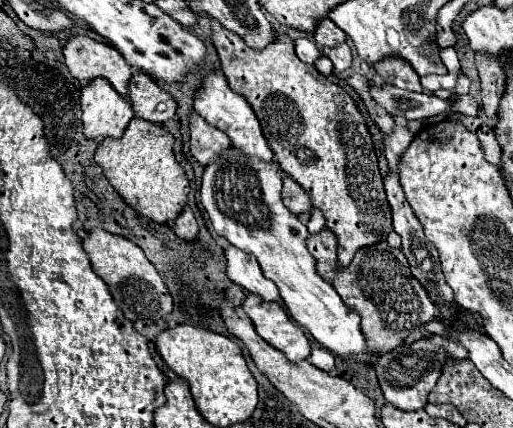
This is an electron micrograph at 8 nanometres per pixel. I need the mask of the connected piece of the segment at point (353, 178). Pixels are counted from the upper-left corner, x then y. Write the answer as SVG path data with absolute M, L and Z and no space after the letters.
M210 19L210 23L212 43L218 51L228 85L232 87L232 91L244 95L246 101L252 105L260 121L262 133L268 141L268 147L274 153L274 161L286 175L290 175L298 185L302 185L302 189L308 193L312 201L312 207L322 211L326 227L338 239L336 269L344 269L346 265L350 265L358 249L384 241L392 231L390 207L382 189L382 175L378 171L376 151L362 113L342 87L330 83L324 75L320 75L314 69L314 65L306 65L296 57L294 43L286 35L278 35L276 41L262 51L254 51L246 49L246 43L236 33L222 29L222 25L218 25L214 19Z

